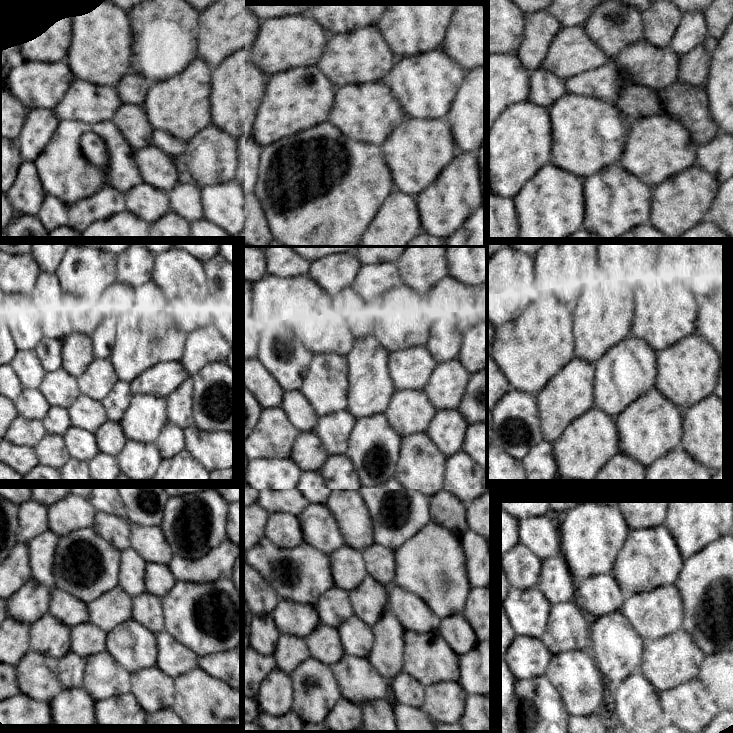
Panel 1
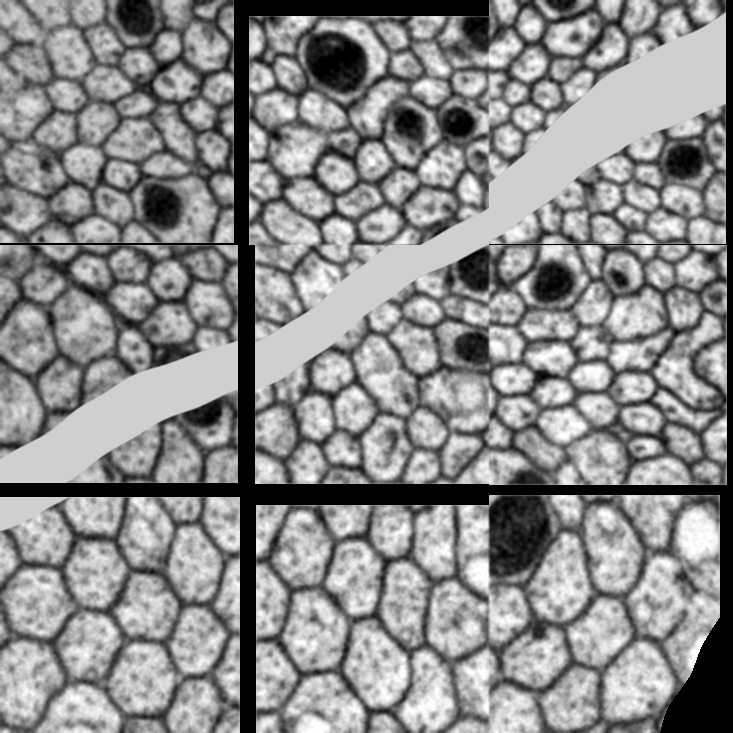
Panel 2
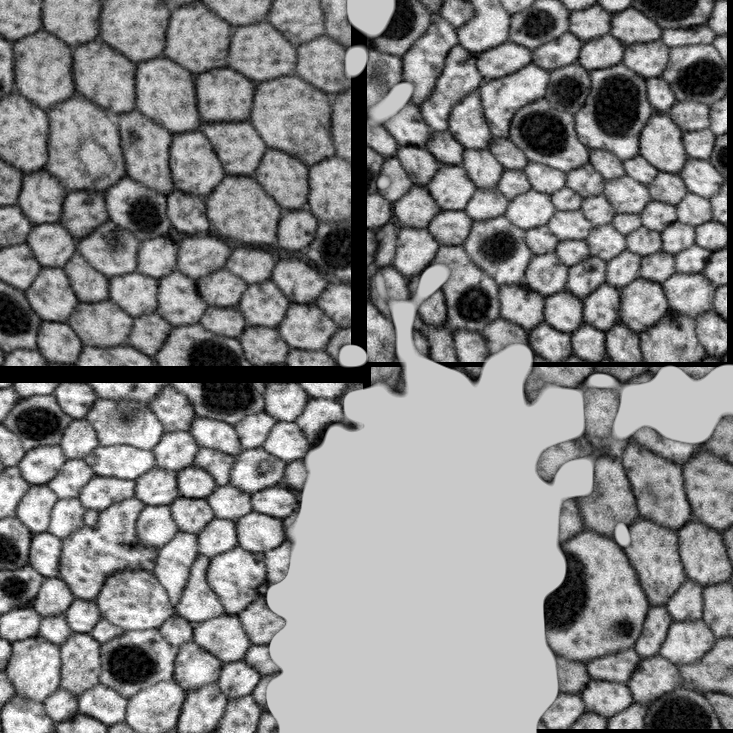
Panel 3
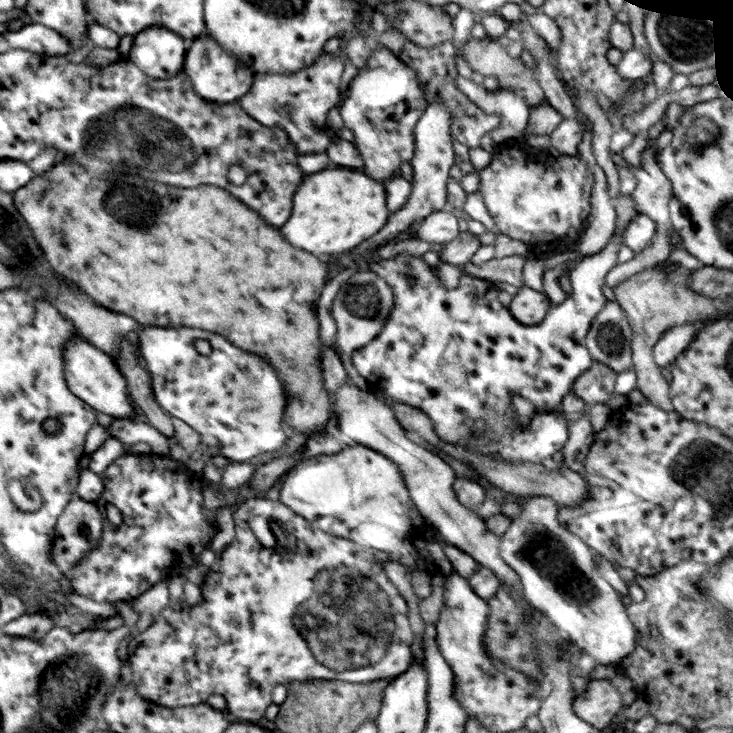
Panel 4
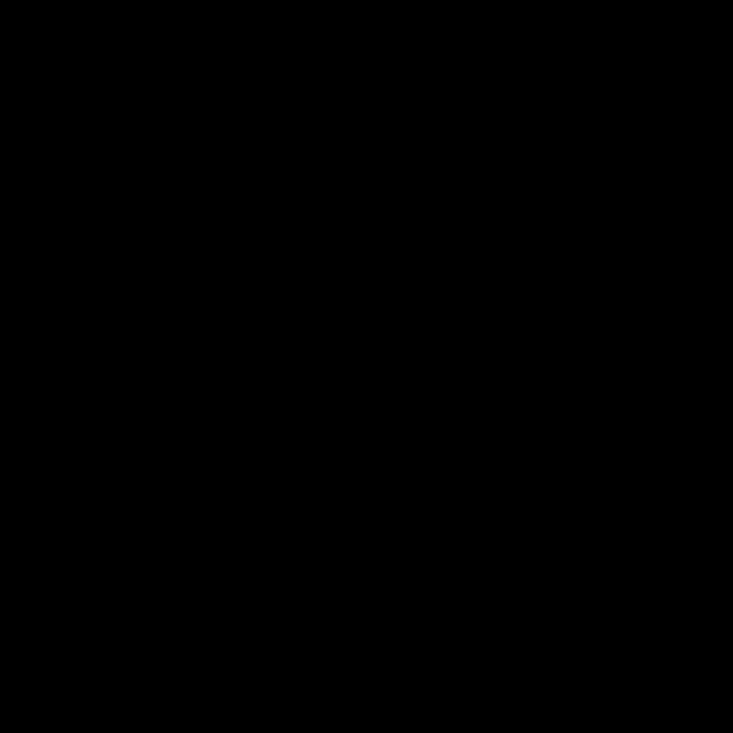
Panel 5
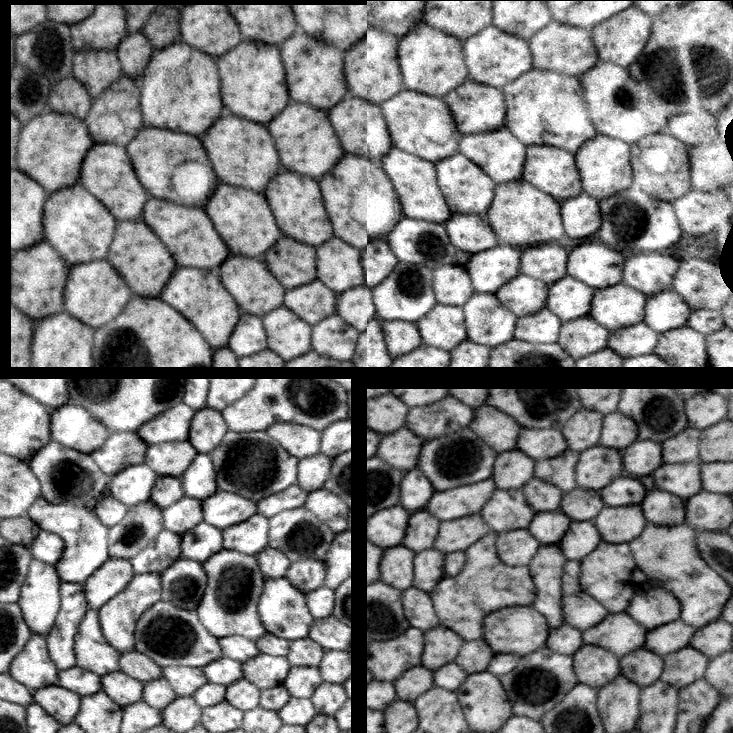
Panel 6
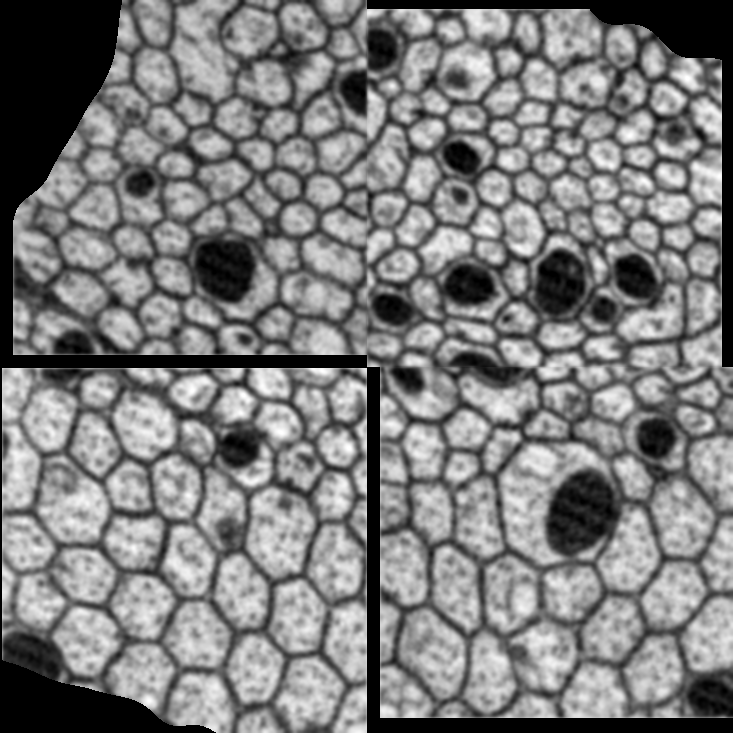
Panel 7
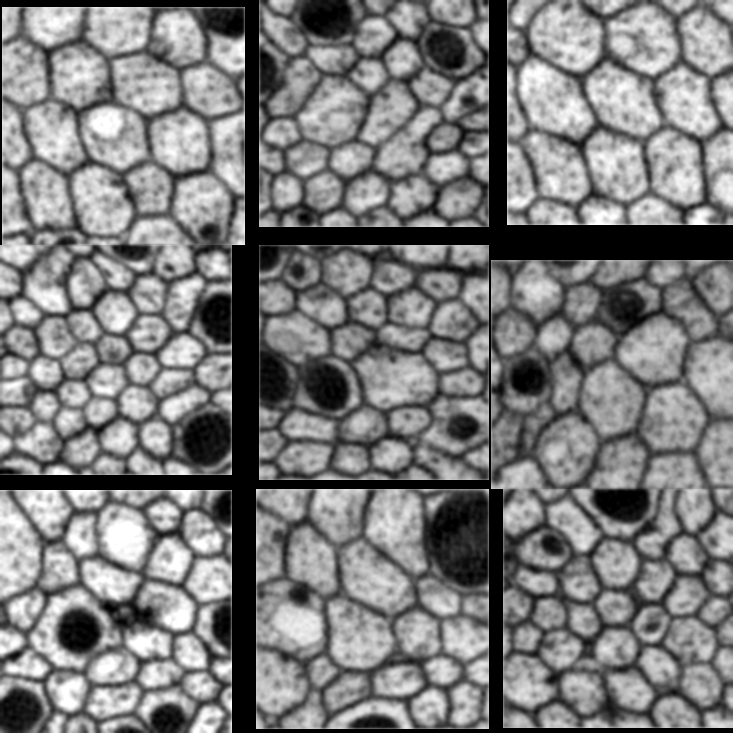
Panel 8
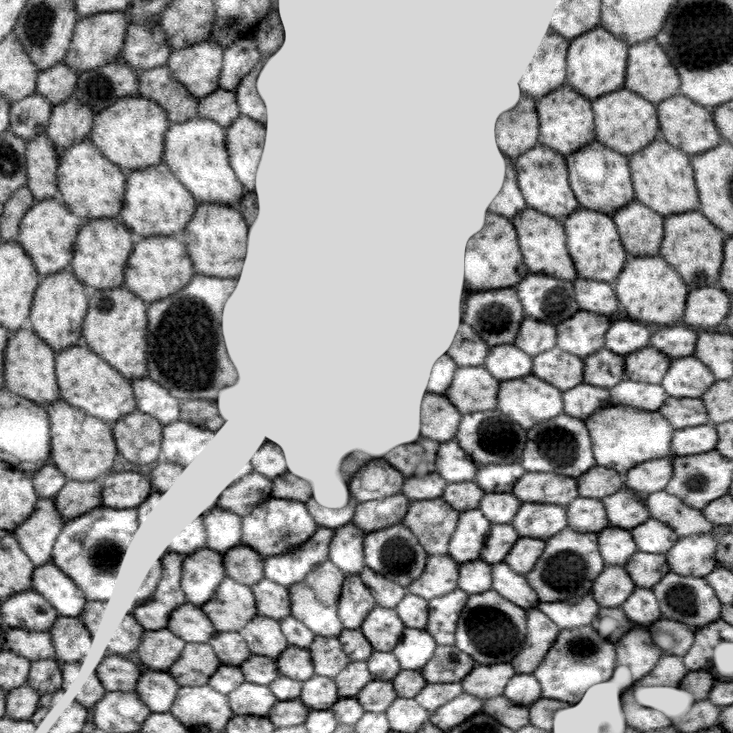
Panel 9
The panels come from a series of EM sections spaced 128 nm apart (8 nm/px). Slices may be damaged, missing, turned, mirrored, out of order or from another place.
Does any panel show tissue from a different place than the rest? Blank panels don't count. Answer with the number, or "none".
4

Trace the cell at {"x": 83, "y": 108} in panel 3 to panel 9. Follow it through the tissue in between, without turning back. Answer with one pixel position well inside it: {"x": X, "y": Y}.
{"x": 483, "y": 248}

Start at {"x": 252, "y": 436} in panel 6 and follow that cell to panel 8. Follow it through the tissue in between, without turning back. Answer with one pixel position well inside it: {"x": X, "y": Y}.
{"x": 118, "y": 667}

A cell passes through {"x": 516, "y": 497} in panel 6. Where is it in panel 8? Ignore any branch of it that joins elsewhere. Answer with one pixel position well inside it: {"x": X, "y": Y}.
{"x": 328, "y": 14}

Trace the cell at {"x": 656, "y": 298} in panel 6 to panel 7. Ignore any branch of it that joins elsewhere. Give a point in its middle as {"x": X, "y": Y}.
{"x": 82, "y": 247}

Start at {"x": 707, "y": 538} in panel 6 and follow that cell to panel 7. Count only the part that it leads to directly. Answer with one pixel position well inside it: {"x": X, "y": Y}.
{"x": 154, "y": 14}

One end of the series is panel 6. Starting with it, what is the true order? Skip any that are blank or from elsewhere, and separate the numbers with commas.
6, 3, 7, 2, 1, 9, 8

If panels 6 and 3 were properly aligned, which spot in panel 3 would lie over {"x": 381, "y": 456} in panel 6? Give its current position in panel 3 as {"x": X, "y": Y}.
{"x": 53, "y": 393}

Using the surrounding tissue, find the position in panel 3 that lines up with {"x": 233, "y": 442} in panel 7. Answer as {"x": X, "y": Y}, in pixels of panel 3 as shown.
{"x": 151, "y": 224}

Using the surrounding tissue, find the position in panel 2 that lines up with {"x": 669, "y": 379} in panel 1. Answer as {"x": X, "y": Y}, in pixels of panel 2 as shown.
{"x": 110, "y": 554}

